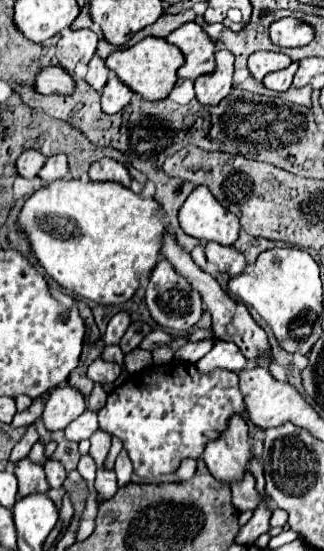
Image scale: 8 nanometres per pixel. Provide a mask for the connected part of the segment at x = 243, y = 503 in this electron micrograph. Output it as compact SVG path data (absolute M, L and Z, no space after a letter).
M245 474L245 480L231 484L233 490L233 504L239 512L245 510L257 510L257 506L263 502L263 496L255 490L255 478L253 474Z

